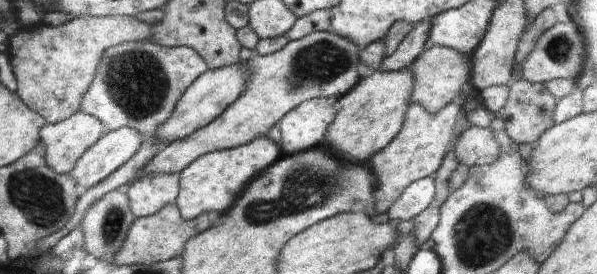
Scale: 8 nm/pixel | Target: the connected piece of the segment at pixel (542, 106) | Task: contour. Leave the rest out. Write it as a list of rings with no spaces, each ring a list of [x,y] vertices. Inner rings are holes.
[[[521,78],[509,85],[507,102],[497,116],[502,118],[504,132],[508,133],[512,141],[518,145],[525,142],[535,145],[541,134],[556,124],[554,121],[556,102],[556,98],[543,83],[532,83]]]

